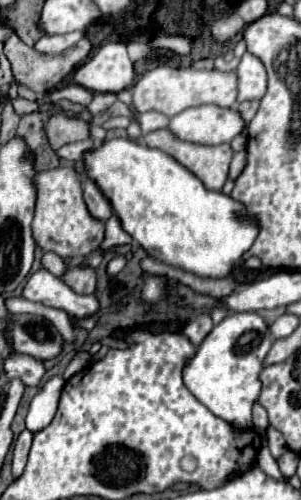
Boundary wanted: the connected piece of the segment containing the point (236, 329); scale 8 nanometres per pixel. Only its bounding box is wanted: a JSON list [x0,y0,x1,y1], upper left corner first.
[183,311,271,431]

